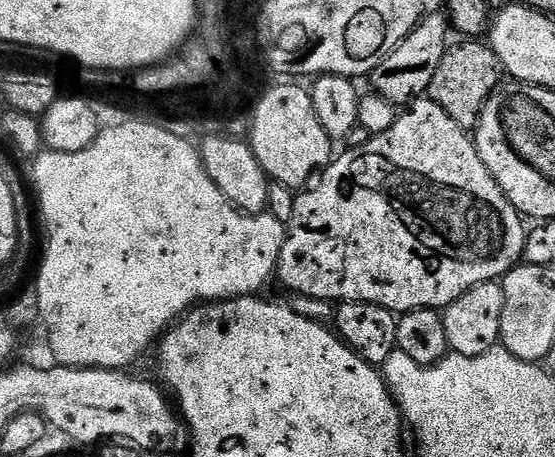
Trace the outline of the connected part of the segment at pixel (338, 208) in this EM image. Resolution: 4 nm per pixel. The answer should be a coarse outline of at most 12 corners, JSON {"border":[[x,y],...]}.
{"border":[[430,97],[296,193],[277,282],[442,311],[524,215]]}

